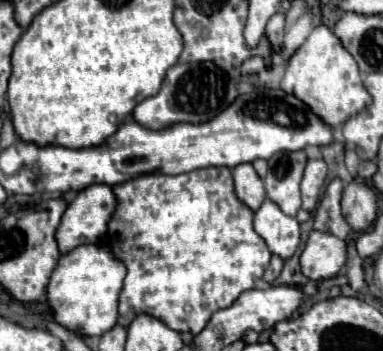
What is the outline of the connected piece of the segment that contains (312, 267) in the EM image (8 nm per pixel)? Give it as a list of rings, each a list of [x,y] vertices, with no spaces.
[[[314,230],[306,242],[306,248],[300,256],[302,274],[312,280],[336,276],[348,260],[346,240]]]

